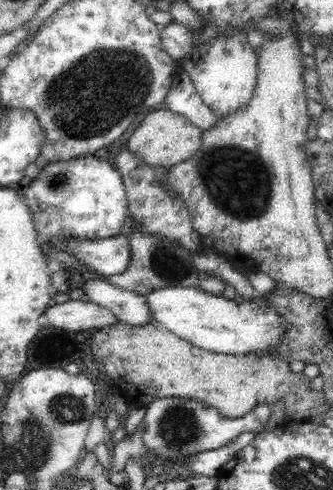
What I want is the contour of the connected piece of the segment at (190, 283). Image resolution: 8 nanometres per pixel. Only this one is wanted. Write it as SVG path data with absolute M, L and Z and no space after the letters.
M131 222L131 232L123 234L129 239L131 246L131 264L129 268L121 274L113 274L110 277L103 277L105 281L117 286L122 290L127 290L135 294L141 294L147 297L149 294L160 290L160 288L169 288L179 286L185 288L199 287L200 270L191 260L192 253L186 248L182 248L178 242L164 238L164 236L151 236L146 232L141 232L136 225Z

